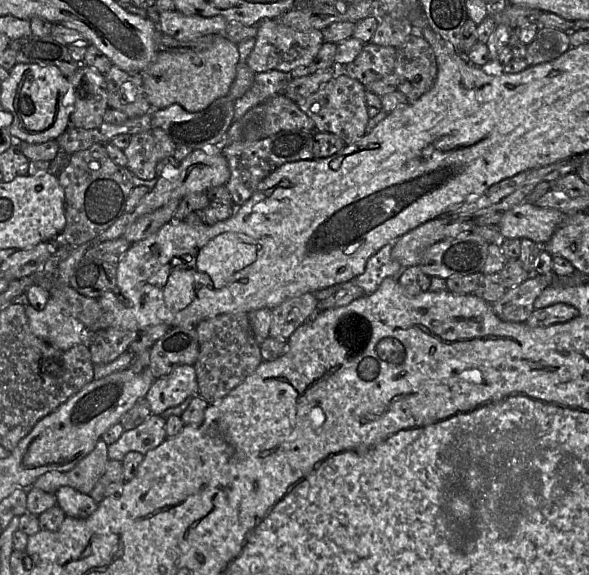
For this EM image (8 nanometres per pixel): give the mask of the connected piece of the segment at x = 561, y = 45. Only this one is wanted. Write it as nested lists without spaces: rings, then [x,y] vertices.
[[[540,28],[533,41],[527,45],[527,54],[525,61],[528,66],[534,66],[537,64],[552,61],[571,48],[569,33],[551,28]]]

